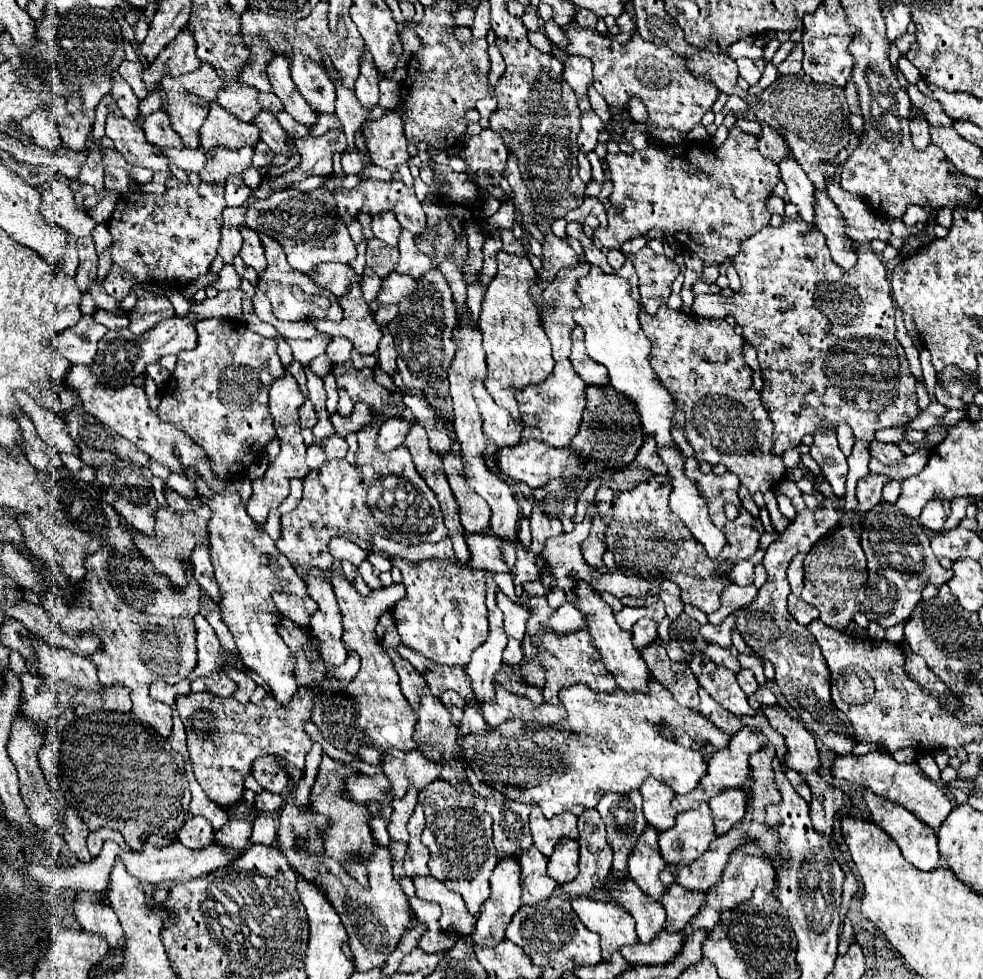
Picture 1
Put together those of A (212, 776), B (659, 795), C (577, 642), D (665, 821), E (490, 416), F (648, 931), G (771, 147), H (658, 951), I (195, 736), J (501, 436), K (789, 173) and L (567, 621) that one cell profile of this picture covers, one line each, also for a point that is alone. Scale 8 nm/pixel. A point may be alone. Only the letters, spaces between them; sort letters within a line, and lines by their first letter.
A I
B D
C
E J
F
G
H
K
L

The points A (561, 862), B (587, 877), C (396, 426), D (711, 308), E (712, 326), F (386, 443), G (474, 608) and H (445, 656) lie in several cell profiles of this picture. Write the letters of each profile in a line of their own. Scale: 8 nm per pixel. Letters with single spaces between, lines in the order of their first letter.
A
B
C F
D
E
G H

